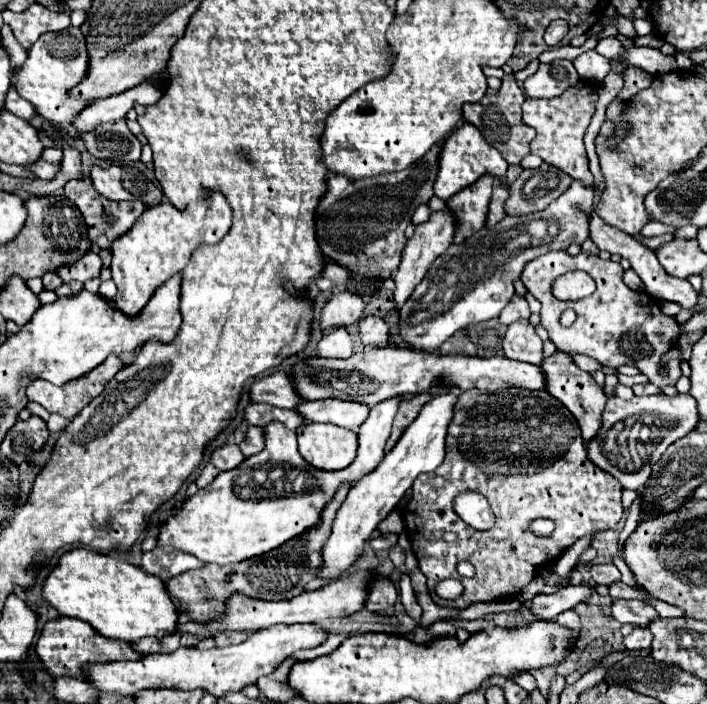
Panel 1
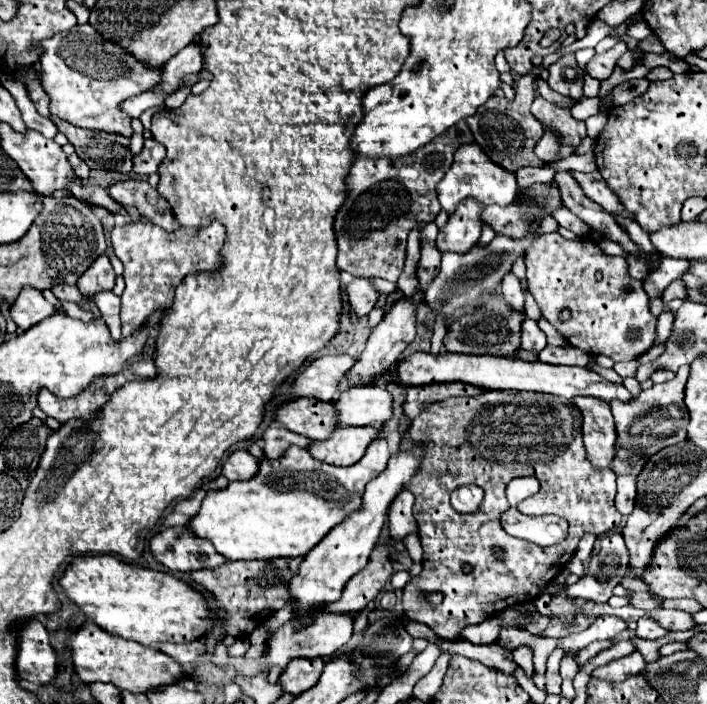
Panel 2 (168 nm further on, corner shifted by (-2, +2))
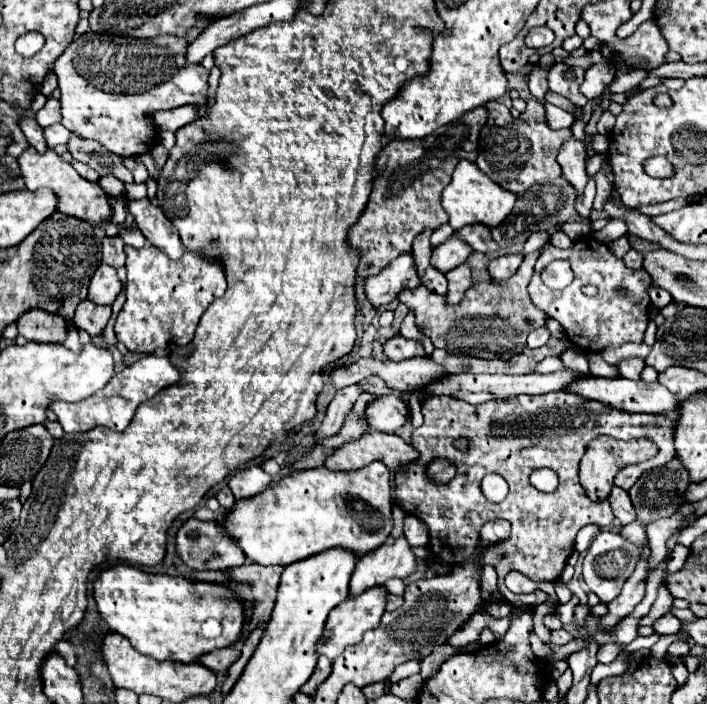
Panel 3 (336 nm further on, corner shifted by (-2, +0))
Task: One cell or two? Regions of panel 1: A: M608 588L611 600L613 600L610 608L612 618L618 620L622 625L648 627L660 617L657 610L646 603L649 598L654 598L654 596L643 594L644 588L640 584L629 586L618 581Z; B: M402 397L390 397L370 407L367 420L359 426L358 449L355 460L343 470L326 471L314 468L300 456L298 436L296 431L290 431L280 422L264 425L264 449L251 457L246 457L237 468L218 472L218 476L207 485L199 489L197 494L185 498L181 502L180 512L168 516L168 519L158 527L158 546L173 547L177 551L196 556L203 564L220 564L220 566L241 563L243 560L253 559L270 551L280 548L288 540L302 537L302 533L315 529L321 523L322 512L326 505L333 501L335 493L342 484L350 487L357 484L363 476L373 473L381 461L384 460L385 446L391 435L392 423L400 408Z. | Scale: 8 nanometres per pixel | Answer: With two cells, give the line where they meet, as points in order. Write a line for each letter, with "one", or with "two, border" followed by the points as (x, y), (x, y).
A: two, border (613, 601), (619, 598), (638, 599), (645, 602)
B: one

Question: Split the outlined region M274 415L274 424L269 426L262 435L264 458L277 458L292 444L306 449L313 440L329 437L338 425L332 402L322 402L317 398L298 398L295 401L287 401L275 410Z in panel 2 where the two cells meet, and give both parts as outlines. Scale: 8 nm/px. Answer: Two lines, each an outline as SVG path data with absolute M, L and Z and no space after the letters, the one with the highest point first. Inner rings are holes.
M317 398L287 401L275 410L274 415L274 424L311 441L326 439L338 425L332 402L322 402Z
M276 424L269 426L262 437L263 456L265 456L264 458L270 459L282 455L283 451L292 444L306 449L312 442L309 438L291 432L291 430L287 430L287 428L282 428Z

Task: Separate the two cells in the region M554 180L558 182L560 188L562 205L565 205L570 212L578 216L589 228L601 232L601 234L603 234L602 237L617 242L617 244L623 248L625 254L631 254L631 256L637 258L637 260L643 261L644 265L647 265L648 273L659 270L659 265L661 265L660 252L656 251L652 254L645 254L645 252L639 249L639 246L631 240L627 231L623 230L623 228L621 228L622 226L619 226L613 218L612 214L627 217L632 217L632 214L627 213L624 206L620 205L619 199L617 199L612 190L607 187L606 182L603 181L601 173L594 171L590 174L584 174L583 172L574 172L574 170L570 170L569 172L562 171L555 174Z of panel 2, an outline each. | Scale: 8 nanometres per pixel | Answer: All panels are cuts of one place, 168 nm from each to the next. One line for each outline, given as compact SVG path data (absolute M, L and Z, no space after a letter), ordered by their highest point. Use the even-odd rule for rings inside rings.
M570 170L570 172L572 178L575 178L580 189L585 193L585 196L590 198L592 202L600 204L601 207L605 208L609 213L632 217L632 214L626 212L624 206L620 205L619 199L617 199L612 190L607 187L601 173L594 171L590 174L584 174L583 172L574 172L574 170Z
M570 171L556 173L554 180L558 182L560 188L562 205L565 205L570 212L578 216L589 228L601 232L602 237L617 242L625 254L631 254L637 260L643 261L644 265L647 265L648 273L659 270L659 265L661 265L660 252L645 254L639 249L627 231L617 224L612 213L607 212L600 204L592 202L590 198L585 196L578 182L572 178Z

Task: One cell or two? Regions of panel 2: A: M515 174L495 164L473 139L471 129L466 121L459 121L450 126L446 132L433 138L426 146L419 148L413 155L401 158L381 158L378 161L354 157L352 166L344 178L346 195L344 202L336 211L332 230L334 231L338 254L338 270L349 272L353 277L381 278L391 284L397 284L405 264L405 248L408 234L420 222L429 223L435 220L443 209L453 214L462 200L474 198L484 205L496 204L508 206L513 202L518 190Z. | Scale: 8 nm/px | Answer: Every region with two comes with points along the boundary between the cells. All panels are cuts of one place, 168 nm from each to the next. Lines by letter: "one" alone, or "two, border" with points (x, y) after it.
A: two, border (473, 141), (463, 143), (453, 153), (452, 162), (435, 186), (437, 199), (442, 208)

